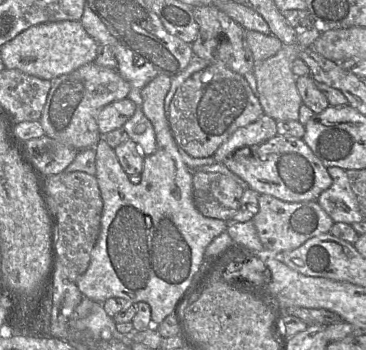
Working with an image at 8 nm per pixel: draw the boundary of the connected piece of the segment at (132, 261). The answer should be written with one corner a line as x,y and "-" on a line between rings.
159,74
141,90
142,110
154,127
157,150
144,157
139,184
130,182
115,150
103,138
95,147
95,177
103,201
101,230
91,252
89,267
76,282
83,296
98,303
104,303
109,298
124,298
131,304
148,303
154,326
160,325
168,315
173,314
177,304
192,289
199,268
204,264
206,247
228,228
226,221
206,217
195,206
192,193
193,174
181,157
164,110
165,97
170,87
171,78

